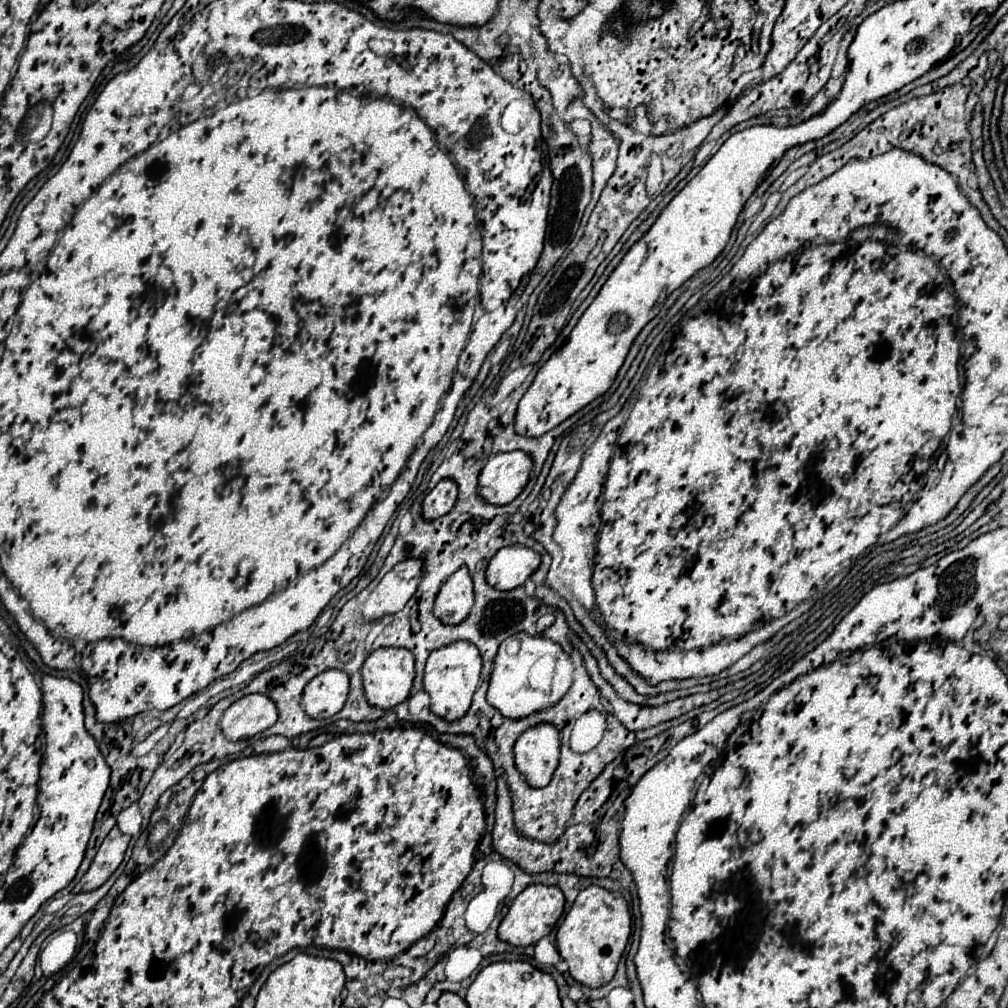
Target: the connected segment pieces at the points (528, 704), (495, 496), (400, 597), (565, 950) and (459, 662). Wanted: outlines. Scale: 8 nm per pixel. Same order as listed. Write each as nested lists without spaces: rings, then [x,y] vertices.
[[[518,633],[508,637],[496,655],[496,667],[490,679],[488,703],[508,719],[524,719],[556,705],[572,687],[574,663],[570,655],[554,641]]]
[[[526,451],[496,453],[480,473],[480,495],[488,503],[506,505],[516,499],[530,481],[534,461]]]
[[[404,559],[396,563],[362,605],[364,619],[378,619],[402,611],[422,581],[422,565],[422,559]]]
[[[598,885],[584,889],[572,909],[562,919],[556,933],[556,947],[562,959],[568,963],[568,973],[584,987],[596,989],[612,981],[618,961],[626,949],[630,937],[628,905],[620,895],[614,895]]]
[[[456,641],[448,647],[442,647],[438,651],[434,651],[428,657],[426,663],[426,675],[424,675],[424,687],[430,693],[430,711],[446,721],[458,721],[462,719],[470,705],[472,705],[472,697],[478,689],[478,681],[480,681],[480,673],[482,673],[482,657],[480,651],[470,645],[468,641]]]

